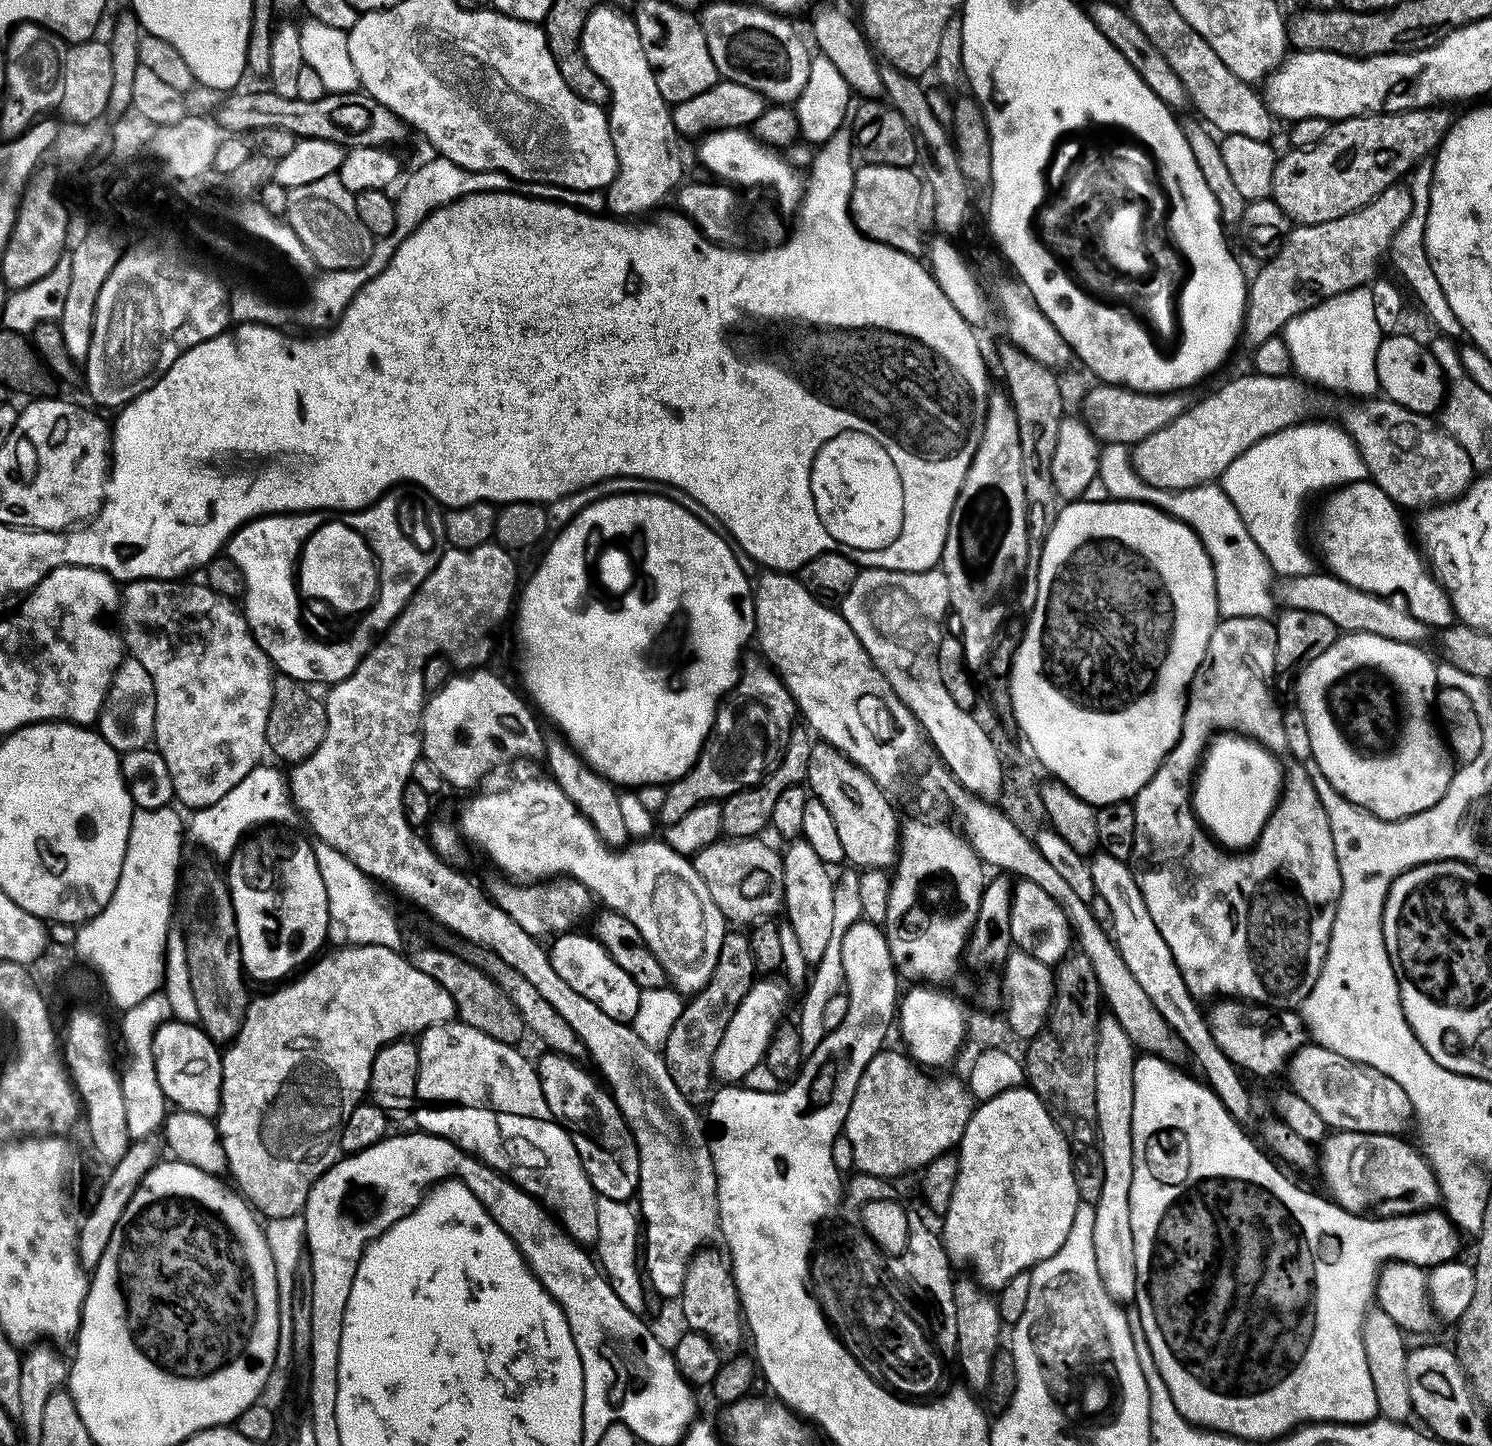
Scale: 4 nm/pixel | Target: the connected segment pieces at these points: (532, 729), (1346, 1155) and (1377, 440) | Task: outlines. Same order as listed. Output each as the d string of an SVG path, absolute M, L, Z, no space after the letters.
M468 670L463 674L452 674L452 676L443 681L440 685L440 689L437 692L431 693L430 704L432 700L432 744L425 743L422 748L423 755L426 757L428 763L432 765L434 771L436 771L445 785L453 784L456 788L472 788L475 789L480 779L495 766L500 760L500 748L505 748L512 756L537 756L539 757L542 752L542 739L540 740L540 732L536 729L536 722L532 718L531 712L528 710L529 705L526 703L525 697L521 695L519 691L515 692L506 681L500 676L495 676L492 672L484 672L488 670Z
M1333 1131L1323 1139L1318 1148L1318 1175L1324 1179L1327 1195L1334 1203L1356 1216L1383 1218L1408 1216L1411 1212L1427 1212L1441 1203L1440 1184L1436 1174L1415 1143L1407 1144L1400 1136L1366 1134L1365 1132Z
M1360 398L1350 403L1354 404L1348 404L1341 410L1339 423L1356 444L1372 483L1378 485L1401 509L1423 510L1433 504L1446 504L1468 488L1474 478L1472 459L1431 415L1406 410L1406 406L1398 406L1387 398Z

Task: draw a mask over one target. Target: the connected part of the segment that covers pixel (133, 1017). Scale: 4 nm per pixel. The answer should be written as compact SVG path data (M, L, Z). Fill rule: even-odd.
M164 991L150 994L150 998L142 998L138 1006L123 1009L120 1020L120 1032L124 1035L124 1044L128 1047L128 1065L124 1068L124 1076L119 1077L121 1092L126 1104L126 1128L132 1142L147 1141L154 1132L163 1129L166 1119L166 1099L162 1086L159 1085L155 1070L155 1058L152 1054L152 1038L160 1025L173 1019L170 1010L170 998Z

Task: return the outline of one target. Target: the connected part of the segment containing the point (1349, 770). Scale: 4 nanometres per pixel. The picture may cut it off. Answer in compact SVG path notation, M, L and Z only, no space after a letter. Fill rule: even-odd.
M1345 632L1337 635L1330 650L1322 650L1322 654L1309 660L1301 671L1304 673L1300 676L1298 706L1306 714L1306 726L1310 729L1312 759L1316 761L1330 786L1334 786L1334 790L1338 790L1352 804L1365 808L1379 820L1401 820L1434 806L1442 798L1442 794L1446 794L1452 781L1454 760L1450 755L1449 745L1432 725L1432 703L1434 706L1438 700L1437 665L1424 650L1415 644L1394 642L1378 634ZM1362 666L1366 668L1366 684L1370 684L1372 688L1372 702L1356 700L1356 704L1324 704L1326 696L1334 700L1332 694L1360 696L1362 680L1358 680L1358 676L1362 678L1362 674L1356 674L1356 668Z

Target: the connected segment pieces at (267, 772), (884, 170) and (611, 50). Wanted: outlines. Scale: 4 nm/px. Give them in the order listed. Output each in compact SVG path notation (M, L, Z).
M258 766L230 790L223 798L218 798L205 808L195 809L191 813L192 821L186 824L186 832L196 844L201 844L212 856L217 856L220 862L227 861L234 849L239 846L253 830L260 830L263 824L284 824L294 816L292 798L286 783L285 773L276 768Z
M861 163L852 183L850 215L865 236L919 257L926 248L924 220L920 217L920 211L926 208L926 188L914 173L912 168Z
M603 6L593 8L580 29L579 49L584 61L607 86L610 97L608 129L616 155L614 168L618 173L618 179L612 182L606 194L611 215L616 218L640 218L636 216L658 207L682 184L672 113L664 93L658 90L656 75L642 50L636 22L631 15L623 16Z

